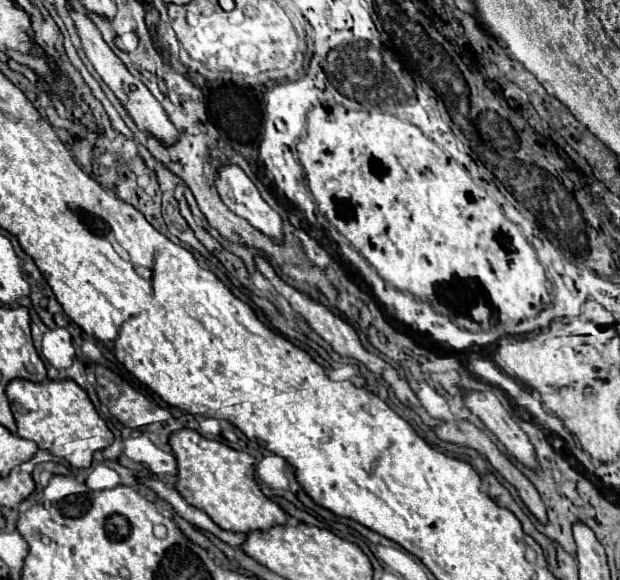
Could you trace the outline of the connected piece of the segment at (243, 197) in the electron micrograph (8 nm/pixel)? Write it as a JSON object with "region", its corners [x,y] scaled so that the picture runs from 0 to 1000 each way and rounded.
{"region":[[[365,281],[348,295],[345,312],[355,343],[371,364],[403,381],[413,395],[435,405],[442,416],[455,416],[455,378],[452,371],[419,340],[403,305],[381,284]]]}

